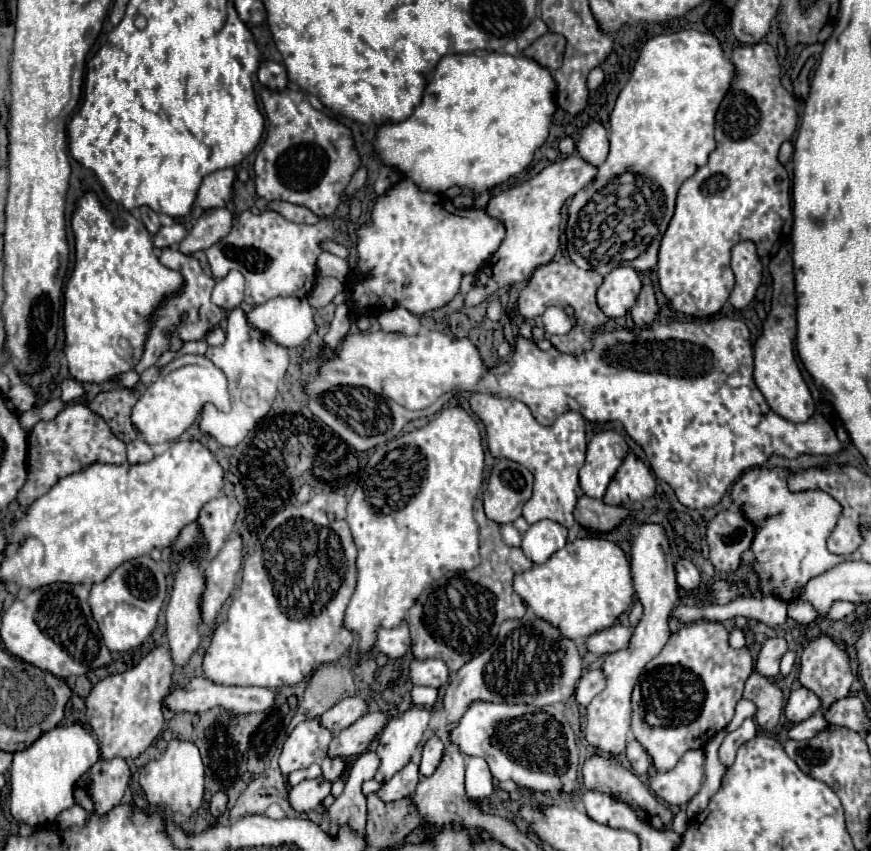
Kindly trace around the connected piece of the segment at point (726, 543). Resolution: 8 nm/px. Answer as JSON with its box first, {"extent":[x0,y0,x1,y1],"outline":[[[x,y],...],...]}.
{"extent":[708,510,754,572],"outline":[[[726,510],[708,526],[710,562],[720,572],[734,572],[740,566],[740,556],[750,548],[754,526],[740,512]]]}

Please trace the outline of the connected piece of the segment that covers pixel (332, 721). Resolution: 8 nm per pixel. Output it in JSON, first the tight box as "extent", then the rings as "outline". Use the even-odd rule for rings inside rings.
{"extent":[320,696,368,732],"outline":[[[352,696],[352,698],[344,698],[336,706],[332,706],[328,712],[324,712],[320,722],[332,732],[340,732],[348,728],[350,724],[354,724],[358,718],[362,718],[366,712],[368,712],[368,702],[358,696]]]}

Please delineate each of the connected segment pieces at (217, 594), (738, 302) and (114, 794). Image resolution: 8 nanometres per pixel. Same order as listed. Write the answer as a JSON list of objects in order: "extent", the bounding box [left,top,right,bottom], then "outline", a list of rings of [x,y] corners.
[{"extent":[202,534,242,626],"outline":[[[234,534],[218,552],[216,558],[212,558],[206,564],[206,592],[202,596],[202,614],[204,614],[204,626],[212,624],[216,614],[220,612],[222,604],[226,602],[226,598],[232,594],[234,586],[236,586],[236,574],[242,568],[242,536]]]},{"extent":[730,242,762,308],"outline":[[[738,242],[732,248],[732,270],[736,276],[736,286],[730,294],[730,304],[734,308],[744,308],[754,298],[762,280],[762,264],[752,242]]]},{"extent":[74,760,130,814],"outline":[[[98,760],[74,788],[76,804],[90,814],[106,814],[122,802],[122,796],[130,782],[130,770],[126,760]]]}]

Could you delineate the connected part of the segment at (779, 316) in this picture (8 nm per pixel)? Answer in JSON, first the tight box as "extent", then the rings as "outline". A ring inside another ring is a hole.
{"extent":[754,248,814,422],"outline":[[[780,248],[778,254],[770,260],[770,274],[774,280],[774,298],[772,298],[772,310],[762,328],[762,336],[754,346],[754,380],[776,414],[780,414],[790,422],[806,422],[814,414],[814,402],[794,356],[796,294],[794,294],[794,266],[788,248]]]}

